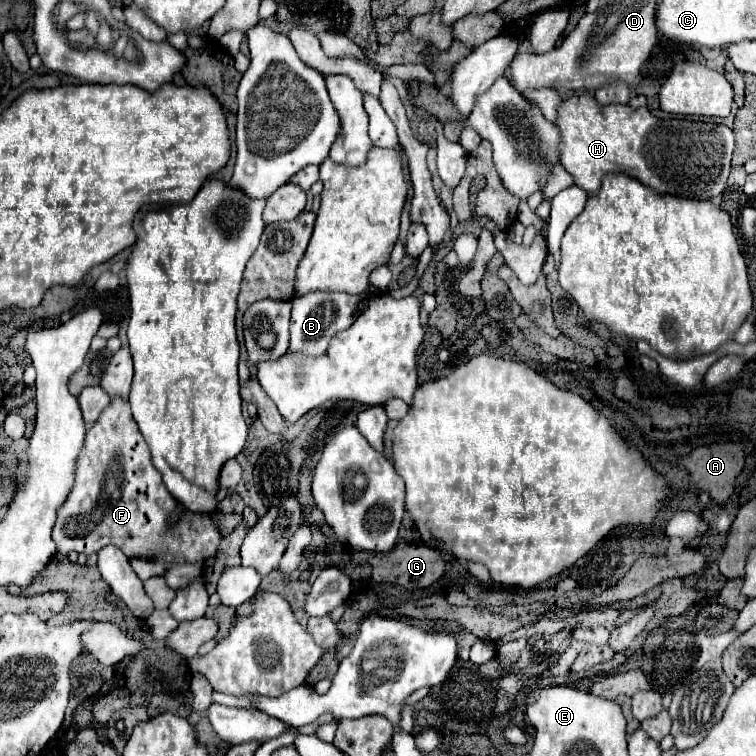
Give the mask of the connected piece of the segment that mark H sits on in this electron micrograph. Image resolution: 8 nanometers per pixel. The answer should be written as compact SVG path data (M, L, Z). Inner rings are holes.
M587 92L581 96L561 98L555 126L561 136L561 142L559 142L561 164L573 176L575 186L583 188L587 194L595 194L601 188L601 178L607 172L623 172L641 180L645 186L661 194L681 194L689 198L711 200L725 190L727 178L731 174L731 156L733 156L735 136L733 136L733 130L723 124L677 120L677 118L659 122L653 114L649 114L647 108L631 108L629 104L601 106L595 100L595 96Z

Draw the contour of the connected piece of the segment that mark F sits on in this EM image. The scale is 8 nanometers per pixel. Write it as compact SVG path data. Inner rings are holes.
M113 396L109 406L103 408L95 426L85 434L85 444L77 456L73 488L65 498L65 502L61 504L61 508L57 510L57 522L53 526L53 540L57 544L57 552L69 554L71 550L75 550L75 552L93 554L107 544L115 544L125 552L125 556L143 556L143 558L155 556L159 562L167 566L187 564L187 562L203 564L219 548L221 534L217 526L205 514L185 512L179 524L171 528L167 522L171 512L175 512L175 500L173 496L169 496L165 484L161 482L161 474L151 464L149 446L137 430L137 424L131 416L129 402L123 400L121 396Z

